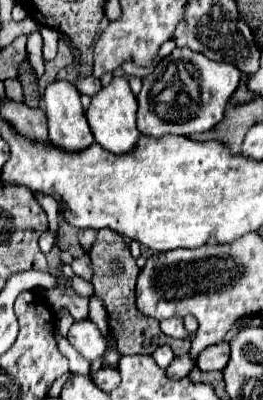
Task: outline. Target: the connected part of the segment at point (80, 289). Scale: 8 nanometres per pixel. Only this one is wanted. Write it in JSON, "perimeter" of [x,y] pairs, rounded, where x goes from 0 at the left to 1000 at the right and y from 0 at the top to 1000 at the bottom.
{"perimeter":[[[293,688],[255,695],[255,705],[289,740],[312,740],[312,745],[319,745],[319,740],[350,740],[350,735],[357,735],[350,715],[342,715],[335,705],[319,705],[319,700]]]}

